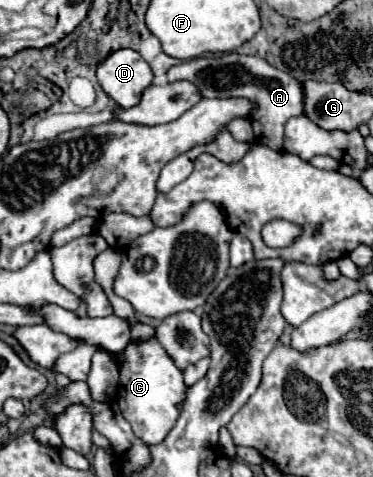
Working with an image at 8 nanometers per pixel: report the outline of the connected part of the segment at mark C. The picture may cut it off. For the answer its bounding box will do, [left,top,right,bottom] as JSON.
[117,337,185,445]

